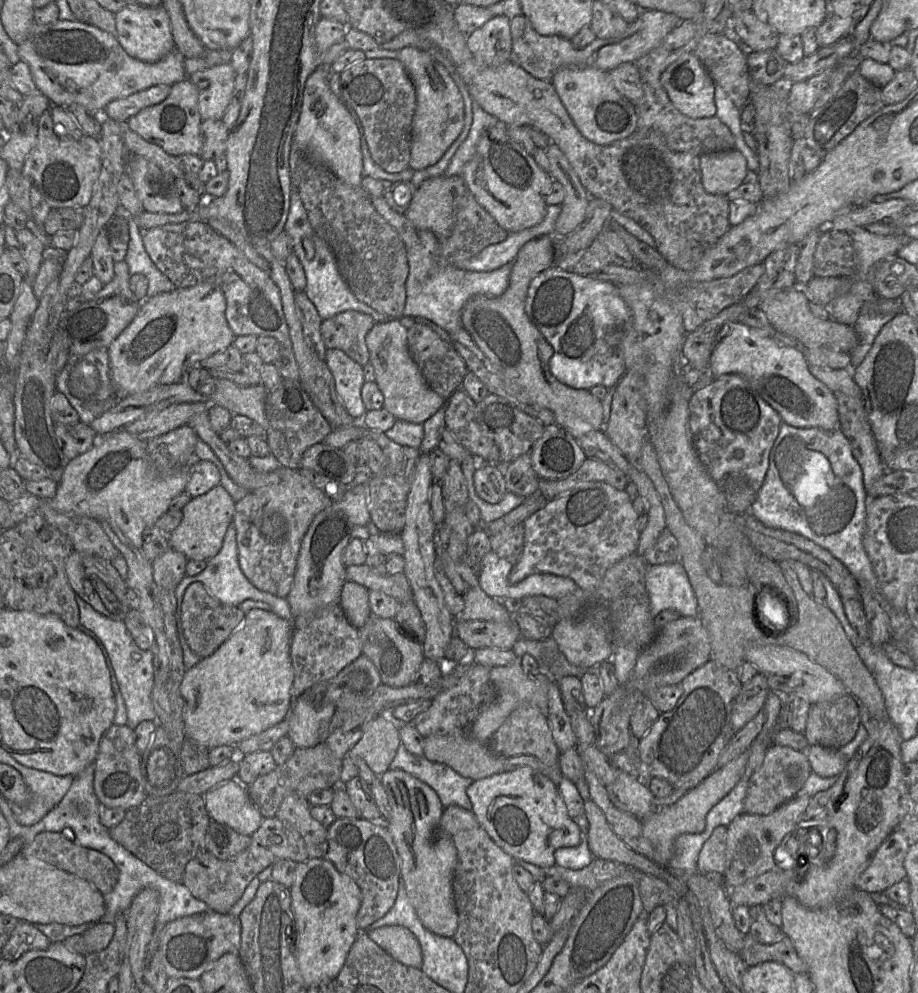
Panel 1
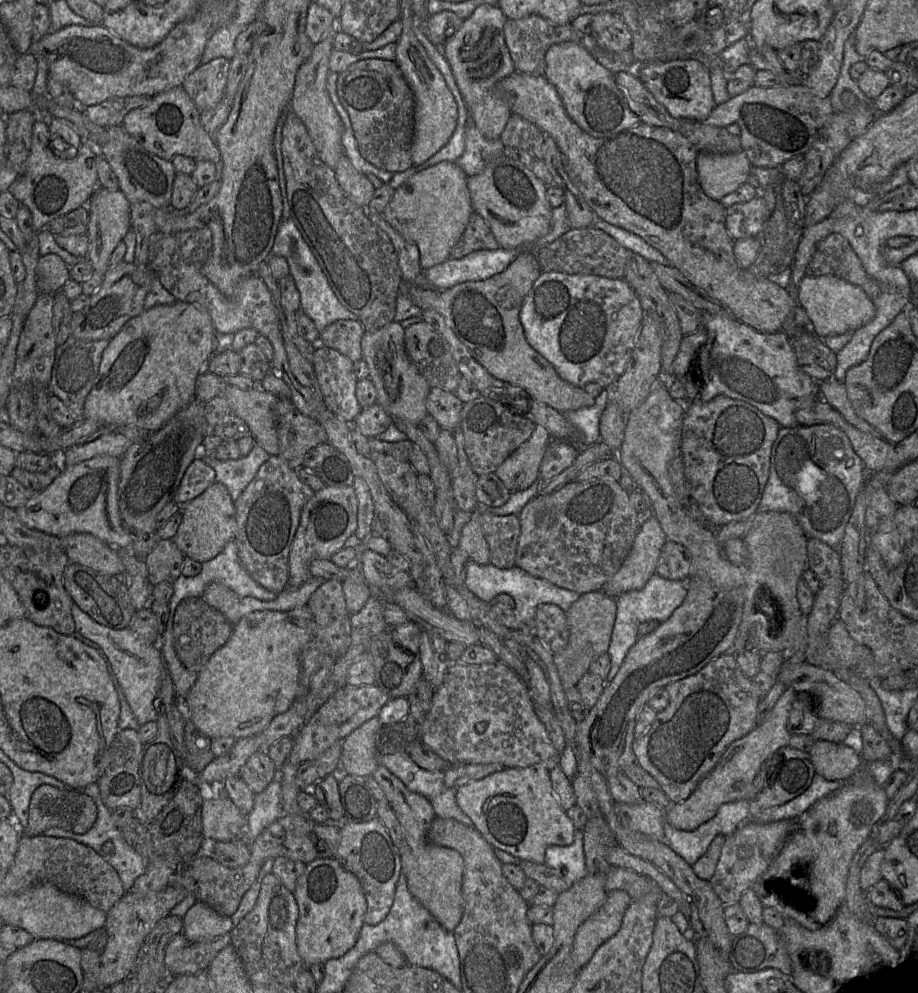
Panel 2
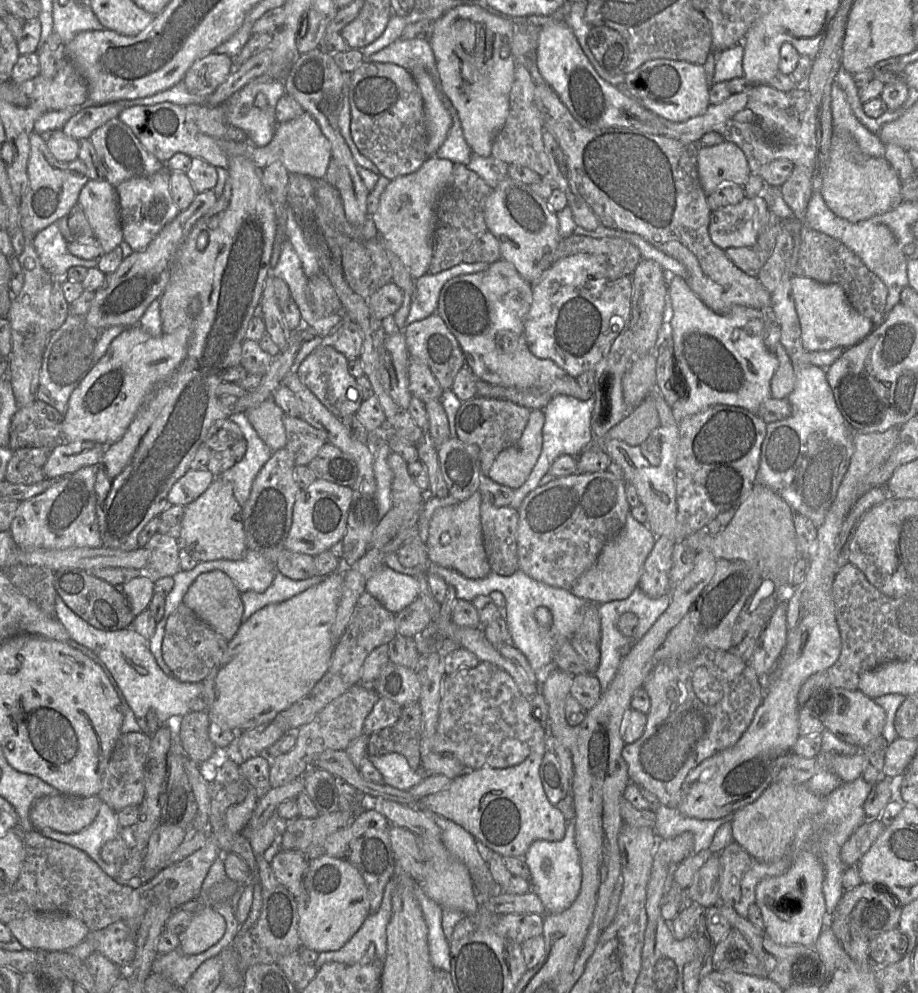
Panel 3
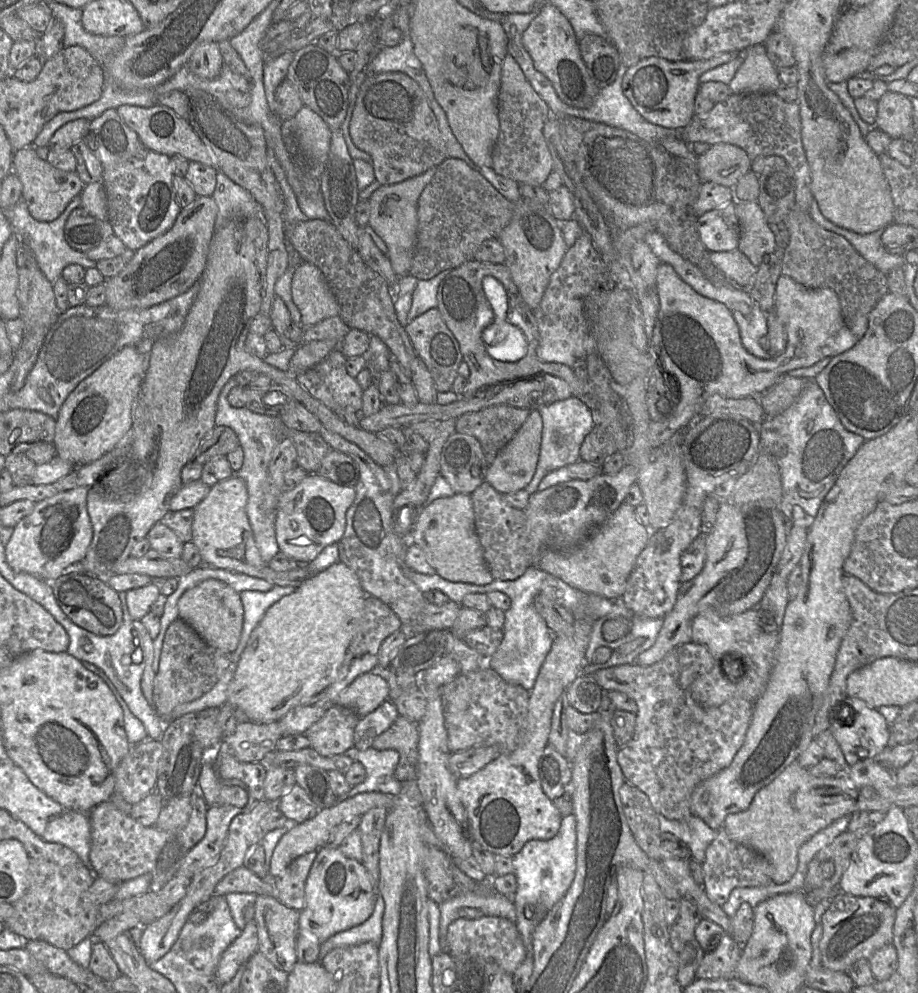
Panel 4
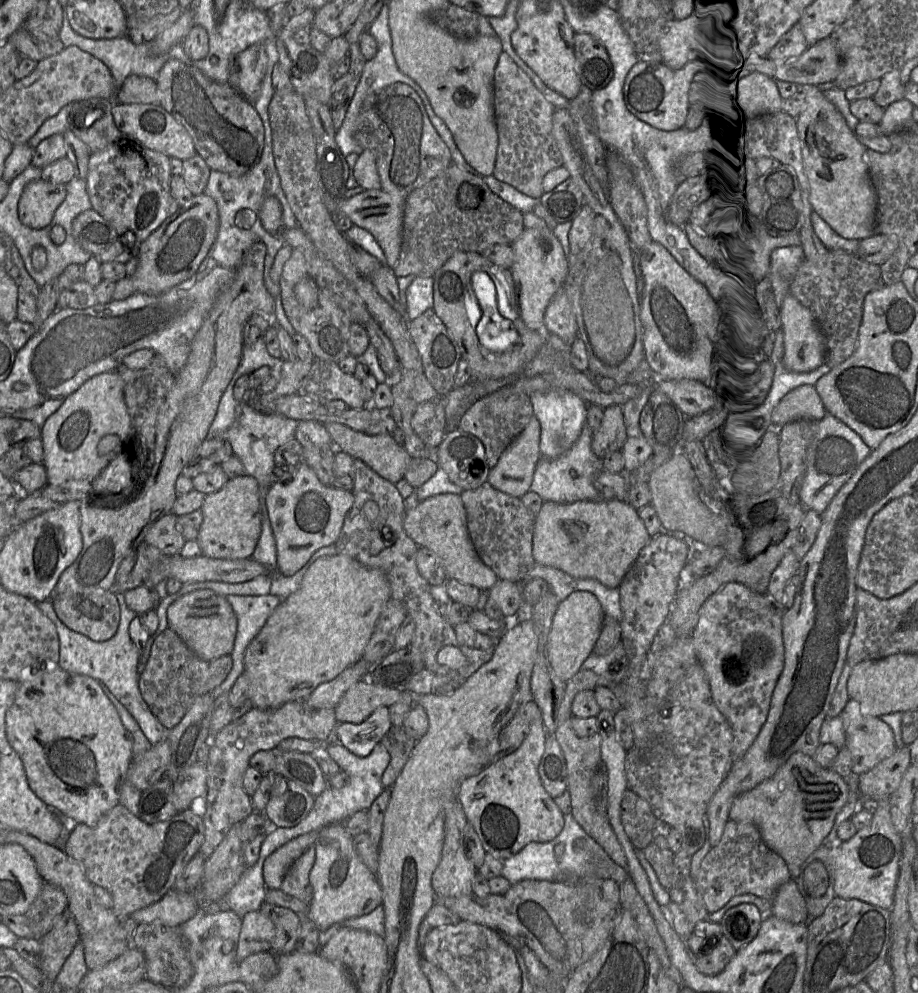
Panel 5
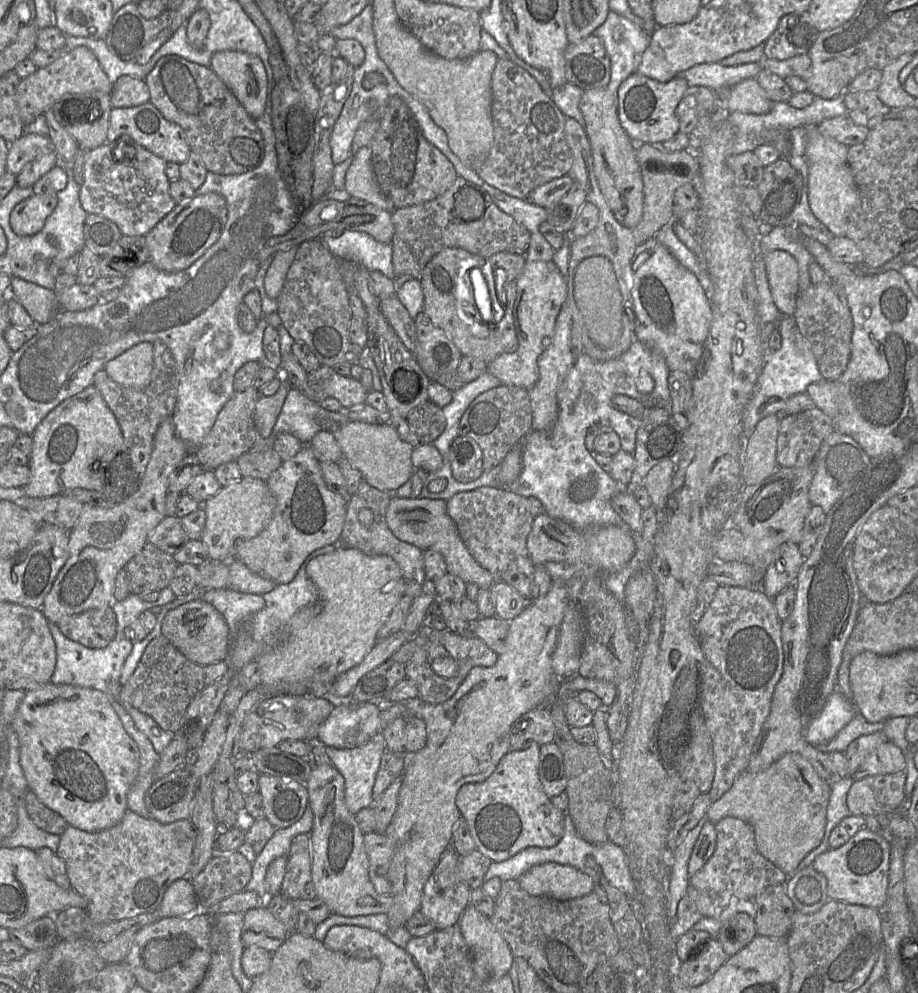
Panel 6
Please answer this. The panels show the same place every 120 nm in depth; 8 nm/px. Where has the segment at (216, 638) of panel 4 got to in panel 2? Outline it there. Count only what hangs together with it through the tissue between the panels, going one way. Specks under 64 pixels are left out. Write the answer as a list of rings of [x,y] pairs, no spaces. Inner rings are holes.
[[[214,581],[208,584],[201,598],[209,606],[221,612],[224,617],[234,626],[240,619],[241,598],[226,585]]]

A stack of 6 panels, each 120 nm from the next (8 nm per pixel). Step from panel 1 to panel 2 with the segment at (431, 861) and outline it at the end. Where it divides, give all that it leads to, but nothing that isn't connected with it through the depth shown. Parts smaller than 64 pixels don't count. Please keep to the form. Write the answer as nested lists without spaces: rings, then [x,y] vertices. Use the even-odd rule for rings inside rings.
[[[378,765],[373,777],[383,789],[403,830],[402,846],[397,850],[401,858],[401,872],[406,875],[408,890],[446,930],[454,933],[462,919],[464,910],[462,897],[463,857],[452,848],[429,842],[428,831],[436,815],[427,798],[408,790],[399,778],[382,765]]]

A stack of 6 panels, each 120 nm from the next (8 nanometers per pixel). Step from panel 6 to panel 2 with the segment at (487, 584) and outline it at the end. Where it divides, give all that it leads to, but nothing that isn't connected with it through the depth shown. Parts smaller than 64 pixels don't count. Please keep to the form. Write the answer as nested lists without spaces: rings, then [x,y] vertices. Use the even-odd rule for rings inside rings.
[[[478,510],[472,512],[470,520],[463,526],[459,538],[455,542],[455,548],[465,551],[470,560],[477,564],[490,563],[489,548]]]

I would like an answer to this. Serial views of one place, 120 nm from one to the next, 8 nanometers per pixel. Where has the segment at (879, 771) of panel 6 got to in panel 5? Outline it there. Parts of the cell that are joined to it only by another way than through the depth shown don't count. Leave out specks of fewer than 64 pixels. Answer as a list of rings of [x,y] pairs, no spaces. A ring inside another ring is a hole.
[[[849,699],[840,715],[845,730],[845,746],[852,758],[852,772],[861,775],[897,749],[891,728],[879,717],[862,713],[860,704]]]

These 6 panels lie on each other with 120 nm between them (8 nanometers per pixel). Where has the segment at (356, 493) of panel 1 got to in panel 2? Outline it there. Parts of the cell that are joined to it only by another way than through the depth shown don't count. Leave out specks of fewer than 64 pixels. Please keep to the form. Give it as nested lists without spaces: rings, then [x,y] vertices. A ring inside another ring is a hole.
[[[325,486],[316,491],[303,506],[299,526],[289,554],[289,586],[298,588],[312,576],[310,563],[315,559],[330,560],[333,554],[344,547],[348,537],[357,528],[358,500],[352,486]]]

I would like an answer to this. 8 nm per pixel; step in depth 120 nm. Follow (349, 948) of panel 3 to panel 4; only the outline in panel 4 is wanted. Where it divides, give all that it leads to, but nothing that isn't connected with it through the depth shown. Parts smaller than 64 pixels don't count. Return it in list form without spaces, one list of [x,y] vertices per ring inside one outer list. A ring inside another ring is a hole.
[[[376,894],[375,907],[370,917],[362,924],[338,932],[320,943],[320,959],[339,947],[356,946],[367,942],[379,945],[382,938],[383,913],[384,900],[380,894]]]

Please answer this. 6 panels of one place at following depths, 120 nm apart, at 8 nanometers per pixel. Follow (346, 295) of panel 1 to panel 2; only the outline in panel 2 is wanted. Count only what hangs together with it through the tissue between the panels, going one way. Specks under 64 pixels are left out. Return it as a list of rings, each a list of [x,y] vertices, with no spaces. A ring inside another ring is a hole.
[[[291,218],[280,223],[274,244],[266,261],[268,262],[268,259],[272,256],[282,256],[287,260],[289,275],[293,277],[300,293],[300,310],[313,320],[320,333],[328,325],[338,320],[358,320],[358,317],[347,310],[337,299],[318,261]]]

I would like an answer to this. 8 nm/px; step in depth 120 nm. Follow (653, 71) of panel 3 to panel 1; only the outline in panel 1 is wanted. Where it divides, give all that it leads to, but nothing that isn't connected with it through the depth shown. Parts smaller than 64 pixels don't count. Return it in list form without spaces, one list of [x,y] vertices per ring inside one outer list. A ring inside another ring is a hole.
[[[694,52],[685,53],[671,63],[661,74],[660,82],[673,105],[691,118],[707,118],[716,115],[715,82]]]

